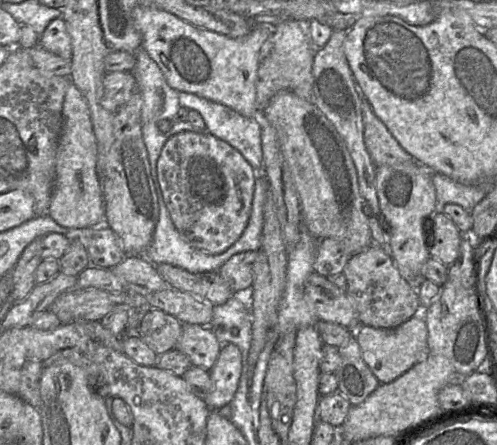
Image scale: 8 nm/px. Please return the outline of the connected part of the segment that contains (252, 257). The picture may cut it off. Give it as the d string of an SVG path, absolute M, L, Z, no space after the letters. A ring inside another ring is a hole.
M258 250L245 251L232 256L218 270L235 293L252 287L253 264L258 256Z

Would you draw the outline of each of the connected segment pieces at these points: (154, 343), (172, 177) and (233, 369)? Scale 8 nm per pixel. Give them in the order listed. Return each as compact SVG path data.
M156 308L146 309L138 327L138 336L157 355L176 348L183 324L175 317Z
M208 131L180 132L165 143L157 171L172 221L191 245L220 254L240 238L250 218L257 173L237 149Z
M234 345L220 350L214 367L210 370L212 389L204 400L210 410L219 410L234 399L242 372L240 349Z

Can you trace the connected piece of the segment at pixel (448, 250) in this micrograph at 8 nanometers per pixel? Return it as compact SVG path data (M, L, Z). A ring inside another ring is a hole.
M438 211L433 218L431 217L428 220L427 223L429 225L428 227L430 227L430 230L433 229L432 236L430 236L429 230L430 238L427 239L428 245L431 245L431 247L427 249L429 251L430 257L439 260L446 266L452 265L459 255L460 242L463 233L459 231L455 223L449 217L441 211Z

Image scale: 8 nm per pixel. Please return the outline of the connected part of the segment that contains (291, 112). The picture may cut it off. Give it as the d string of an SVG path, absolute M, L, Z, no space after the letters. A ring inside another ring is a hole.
M291 90L278 92L262 112L264 119L276 130L282 152L301 203L305 229L316 239L334 238L344 243L354 255L372 244L368 219L364 213L365 201L360 194L356 167L347 146L333 123L312 102L306 101Z

